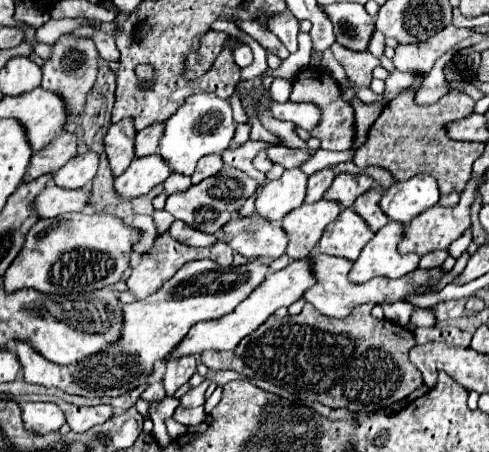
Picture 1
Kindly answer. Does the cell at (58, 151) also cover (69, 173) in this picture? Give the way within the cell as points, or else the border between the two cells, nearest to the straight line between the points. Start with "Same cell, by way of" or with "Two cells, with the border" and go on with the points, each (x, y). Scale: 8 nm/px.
Two cells, with the border (51, 175), (54, 175), (64, 164), (67, 164), (72, 158), (77, 156)

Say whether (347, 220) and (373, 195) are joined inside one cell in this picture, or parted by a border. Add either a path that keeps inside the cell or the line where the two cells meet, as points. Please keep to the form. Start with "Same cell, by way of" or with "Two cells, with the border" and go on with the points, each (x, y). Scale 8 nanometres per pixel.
Two cells, with the border (352, 207), (354, 212), (364, 220), (365, 225), (368, 225), (368, 228), (374, 233)

